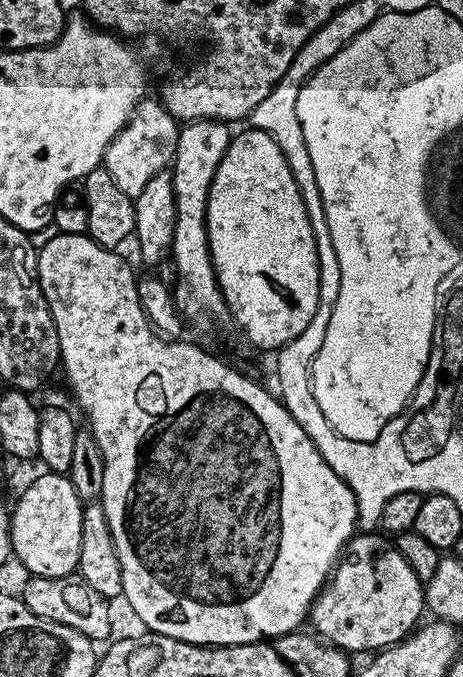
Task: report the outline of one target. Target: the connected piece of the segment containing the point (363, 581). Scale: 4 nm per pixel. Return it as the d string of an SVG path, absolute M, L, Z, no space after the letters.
M380 534L353 535L312 603L311 627L328 643L349 654L372 654L401 643L426 612L424 584L410 570L410 562L402 558L395 543L387 544L383 538Z

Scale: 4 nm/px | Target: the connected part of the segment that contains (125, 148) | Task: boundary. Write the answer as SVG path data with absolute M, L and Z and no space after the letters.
M141 100L126 127L112 140L104 155L103 167L118 183L122 192L133 200L146 188L146 183L161 171L165 171L176 154L180 137L179 123L166 111L161 101Z

